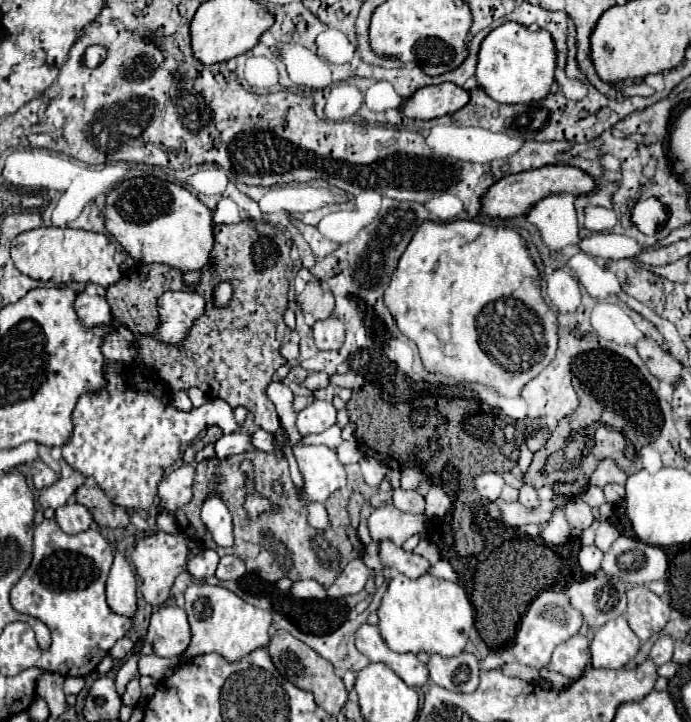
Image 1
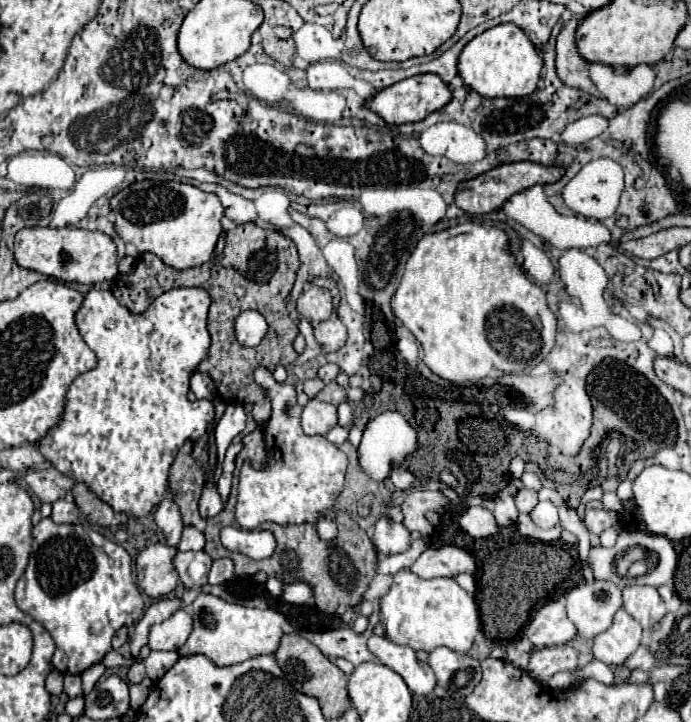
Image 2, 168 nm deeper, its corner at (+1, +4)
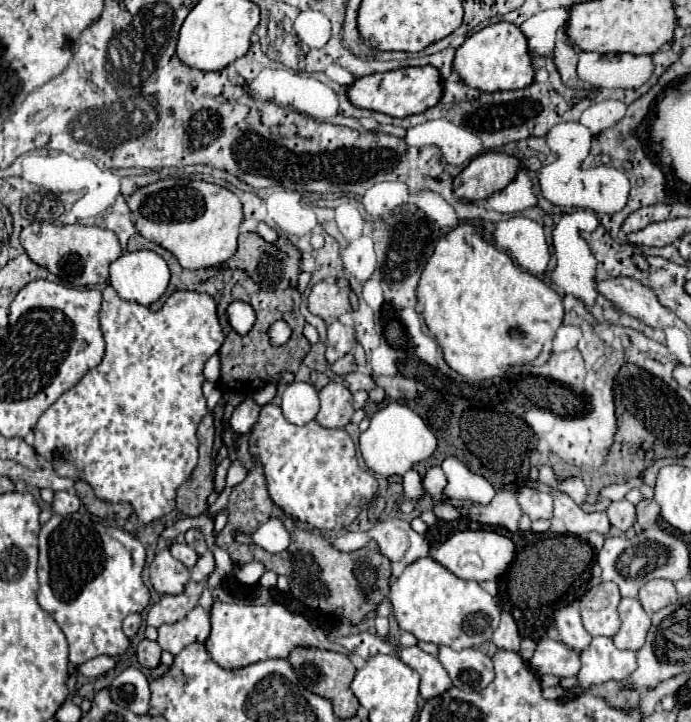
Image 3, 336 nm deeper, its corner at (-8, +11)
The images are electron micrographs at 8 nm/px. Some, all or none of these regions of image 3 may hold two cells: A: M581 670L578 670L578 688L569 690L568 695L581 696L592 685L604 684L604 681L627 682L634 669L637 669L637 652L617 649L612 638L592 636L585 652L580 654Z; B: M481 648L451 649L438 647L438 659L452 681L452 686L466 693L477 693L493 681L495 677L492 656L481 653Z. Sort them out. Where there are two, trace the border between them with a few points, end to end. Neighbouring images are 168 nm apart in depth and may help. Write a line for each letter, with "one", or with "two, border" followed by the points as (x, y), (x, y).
A: one
B: one

